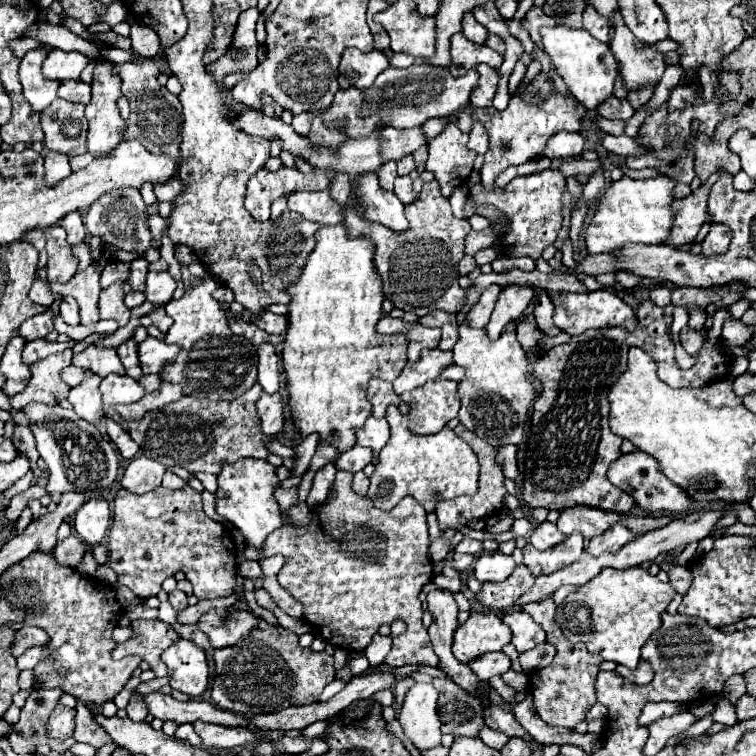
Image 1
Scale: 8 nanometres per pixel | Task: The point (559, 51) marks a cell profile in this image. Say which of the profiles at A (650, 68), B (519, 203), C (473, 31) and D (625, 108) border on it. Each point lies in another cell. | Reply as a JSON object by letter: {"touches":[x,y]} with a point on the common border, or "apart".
{"A":{"touches":[614,55]},"B":"apart","C":"apart","D":{"touches":[604,100]}}

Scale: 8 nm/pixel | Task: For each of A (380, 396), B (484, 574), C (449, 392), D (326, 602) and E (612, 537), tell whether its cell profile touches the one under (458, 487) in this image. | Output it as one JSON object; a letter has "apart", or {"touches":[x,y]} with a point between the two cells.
{"A":{"touches":[388,406]},"B":"apart","C":{"touches":[421,435]},"D":{"touches":[397,503]},"E":"apart"}

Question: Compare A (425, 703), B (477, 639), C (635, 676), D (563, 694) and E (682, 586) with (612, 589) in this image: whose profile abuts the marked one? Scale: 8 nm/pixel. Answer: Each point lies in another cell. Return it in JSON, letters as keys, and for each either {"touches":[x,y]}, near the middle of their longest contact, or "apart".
{"A":"apart","B":"apart","C":{"touches":[629,667]},"D":{"touches":[573,641]},"E":{"touches":[672,586]}}

